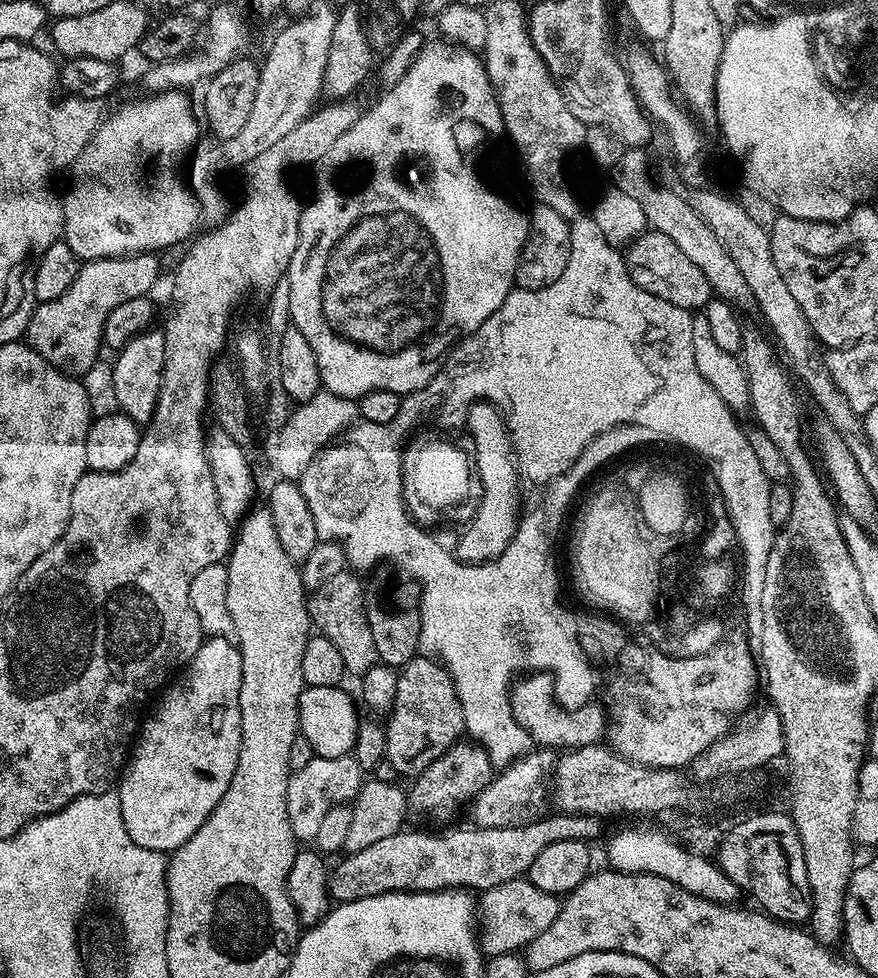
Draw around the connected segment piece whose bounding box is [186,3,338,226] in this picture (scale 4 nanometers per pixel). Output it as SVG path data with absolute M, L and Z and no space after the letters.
M319 4L297 15L293 24L286 25L273 38L260 64L258 94L254 94L254 106L250 110L250 118L246 118L246 126L242 126L242 130L238 130L238 134L228 140L217 143L217 148L201 147L191 157L192 173L186 176L186 180L193 196L200 201L200 218L205 225L221 224L230 211L230 203L216 185L216 168L243 169L244 165L258 158L258 154L265 152L268 147L282 142L282 137L290 134L290 130L311 116L317 107L316 99L321 99L324 90L326 60L330 58L330 38L334 35L334 22L338 15L335 7L332 9Z

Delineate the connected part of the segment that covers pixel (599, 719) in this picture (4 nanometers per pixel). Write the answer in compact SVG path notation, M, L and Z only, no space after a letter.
M530 672L521 675L512 685L508 701L512 716L533 738L537 745L548 750L571 750L599 744L606 736L606 708L603 703L589 702L573 712L556 701L556 682L553 673Z

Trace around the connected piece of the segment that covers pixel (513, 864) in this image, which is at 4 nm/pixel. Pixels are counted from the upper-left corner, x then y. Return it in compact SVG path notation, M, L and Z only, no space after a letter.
M553 812L546 818L536 818L526 824L516 824L510 827L482 827L469 826L458 828L444 834L400 829L399 832L390 834L365 849L347 853L329 873L328 892L329 897L337 903L356 901L358 898L374 897L380 893L416 891L416 892L439 892L446 888L464 888L476 892L501 885L523 877L534 864L542 850L552 842L562 840L582 840L593 842L600 836L601 817L582 816L578 812Z

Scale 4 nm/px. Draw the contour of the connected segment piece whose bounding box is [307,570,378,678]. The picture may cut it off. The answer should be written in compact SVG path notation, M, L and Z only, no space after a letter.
M345 570L313 591L307 601L311 625L338 647L345 671L351 677L354 675L355 678L360 678L378 662L378 658L374 637L371 636L366 588L363 581L360 582L354 575L356 574Z

